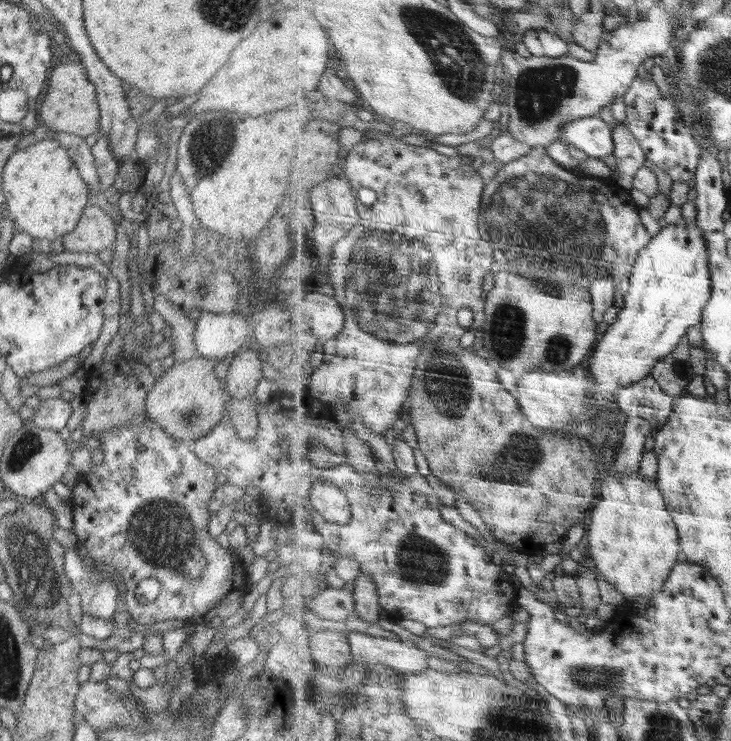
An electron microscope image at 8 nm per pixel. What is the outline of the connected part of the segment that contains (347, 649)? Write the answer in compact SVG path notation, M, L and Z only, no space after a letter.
M317 629L309 633L313 657L321 664L344 666L354 662L353 647L343 631Z

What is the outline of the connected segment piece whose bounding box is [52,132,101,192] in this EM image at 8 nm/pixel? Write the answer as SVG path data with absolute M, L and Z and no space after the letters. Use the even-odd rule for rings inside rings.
M56 133L52 139L56 139L68 152L73 159L74 166L77 168L80 178L87 185L89 192L100 191L101 185L96 176L95 158L91 153L91 148L86 144L84 138L70 133Z

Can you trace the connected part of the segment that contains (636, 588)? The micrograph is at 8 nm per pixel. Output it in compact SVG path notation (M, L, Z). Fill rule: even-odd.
M611 469L603 480L600 501L587 525L589 550L598 571L624 594L626 601L662 593L679 563L681 536L668 508L657 479L645 477L640 471L618 480Z

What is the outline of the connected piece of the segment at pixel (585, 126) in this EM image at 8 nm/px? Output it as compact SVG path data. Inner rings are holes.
M600 114L572 121L563 128L561 140L568 148L575 146L598 159L616 150L615 131Z

